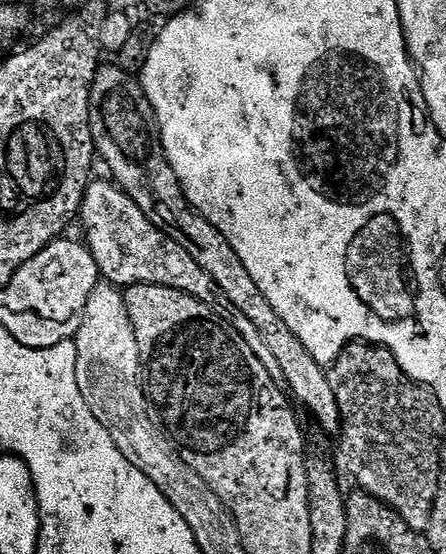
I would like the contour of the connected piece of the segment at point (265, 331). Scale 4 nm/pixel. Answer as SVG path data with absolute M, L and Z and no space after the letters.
M117 62L108 63L99 66L92 81L90 128L97 158L106 162L111 175L109 178L121 187L129 199L136 201L140 213L144 213L144 217L148 217L160 233L172 237L180 249L185 249L188 257L192 257L192 261L196 261L196 265L200 265L200 269L204 269L204 273L220 285L220 293L224 293L224 297L228 297L228 301L232 301L232 305L236 305L236 309L240 309L252 325L256 325L260 338L267 343L269 351L280 364L289 394L296 403L298 398L297 406L314 417L324 434L337 436L342 430L342 418L327 368L318 363L308 349L304 349L300 337L288 329L284 317L268 305L268 297L260 293L256 281L252 281L248 269L244 269L244 261L236 257L236 249L232 249L228 236L220 233L220 229L216 229L216 225L212 225L212 221L208 221L208 217L204 217L188 201L182 182L176 177L166 156L158 118L144 93L139 76L120 69Z

